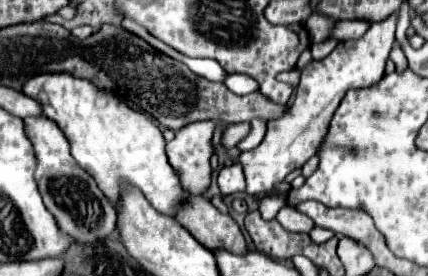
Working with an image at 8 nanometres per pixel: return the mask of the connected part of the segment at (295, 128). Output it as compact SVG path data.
M397 16L385 22L369 26L363 38L345 40L335 46L335 50L323 60L311 60L301 72L301 82L295 92L295 100L285 112L285 116L267 122L267 134L263 142L249 152L243 152L239 162L247 164L247 192L249 194L269 194L273 186L283 182L289 172L301 168L311 156L317 154L321 142L327 136L329 122L339 108L345 92L351 88L367 88L377 84L385 74L385 62L395 44L395 24Z

